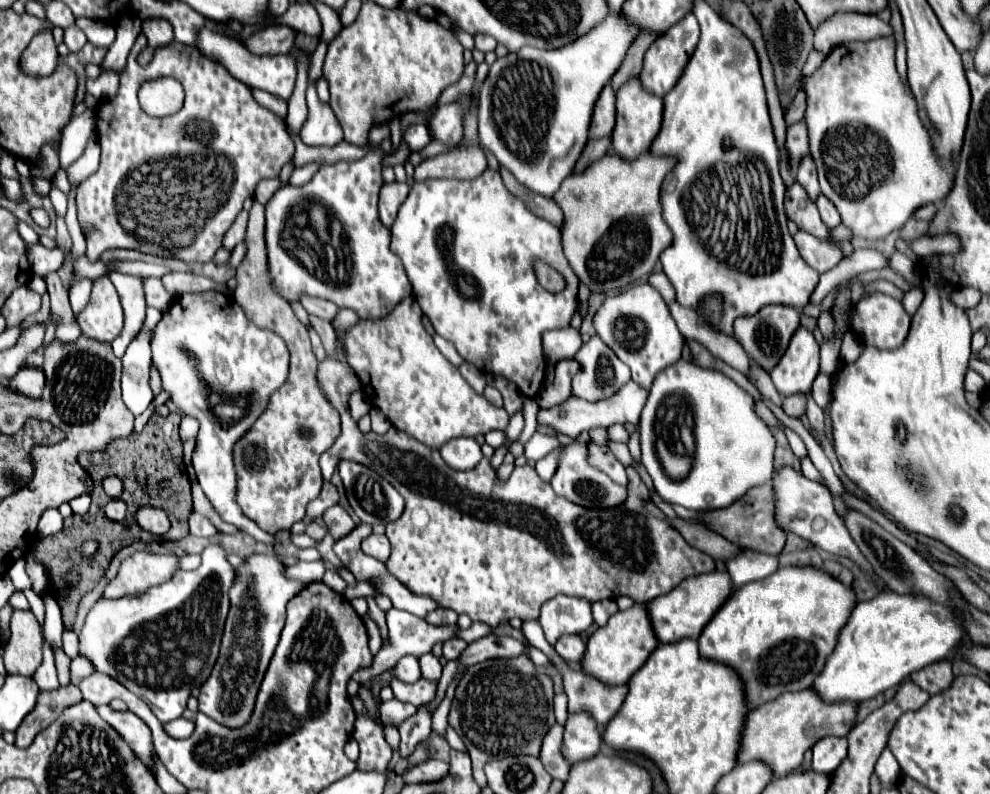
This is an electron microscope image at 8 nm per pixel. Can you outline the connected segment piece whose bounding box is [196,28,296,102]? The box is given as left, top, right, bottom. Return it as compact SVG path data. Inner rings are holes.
M204 28L200 34L198 34L198 40L196 40L196 48L220 62L222 66L228 68L228 72L238 78L240 82L248 84L250 88L260 88L260 90L266 90L268 94L272 96L278 96L282 98L284 102L290 100L292 96L292 90L294 90L294 82L296 82L296 62L294 58L288 54L288 56L276 56L276 58L252 58L252 54L248 54L248 50L244 50L244 46L240 46L238 40L234 38L226 38L226 36L220 36L208 28Z

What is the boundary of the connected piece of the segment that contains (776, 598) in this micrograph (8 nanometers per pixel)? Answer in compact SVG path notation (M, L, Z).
M784 566L760 582L750 582L744 588L734 590L702 630L698 638L700 654L708 660L720 660L732 666L744 680L750 708L756 708L784 692L806 690L814 684L826 664L826 658L834 652L838 634L846 626L856 602L858 598L854 588L842 584L822 568Z

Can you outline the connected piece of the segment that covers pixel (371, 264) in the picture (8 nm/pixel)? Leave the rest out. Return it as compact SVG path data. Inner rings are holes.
M370 144L370 150L364 158L360 160L340 160L336 164L326 164L322 166L308 184L304 184L302 188L298 186L282 186L266 204L266 246L268 246L268 268L270 268L270 276L274 280L276 290L280 292L282 298L286 300L298 300L300 294L308 294L308 296L318 296L324 300L334 302L338 308L350 308L358 314L360 320L382 320L386 318L406 296L412 294L412 286L406 278L404 266L400 262L400 258L396 258L390 250L390 230L386 230L386 226L382 226L380 218L378 218L378 190L382 186L382 158L384 152L378 144ZM330 218L336 218L342 228L344 228L344 236L350 240L350 250L352 250L352 268L350 272L342 272L336 274L338 278L320 278L316 272L310 272L300 258L292 256L288 252L288 242L296 242L298 236L310 228L310 230L318 230L320 224L330 226Z

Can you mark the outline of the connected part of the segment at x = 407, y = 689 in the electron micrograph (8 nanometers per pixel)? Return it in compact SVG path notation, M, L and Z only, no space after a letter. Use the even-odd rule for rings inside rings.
M420 678L414 684L406 684L406 682L400 682L400 680L390 682L394 696L398 700L410 702L414 706L422 706L422 704L432 702L434 696L436 696L436 686L438 686L438 682L432 682L432 680L426 680L426 678Z

